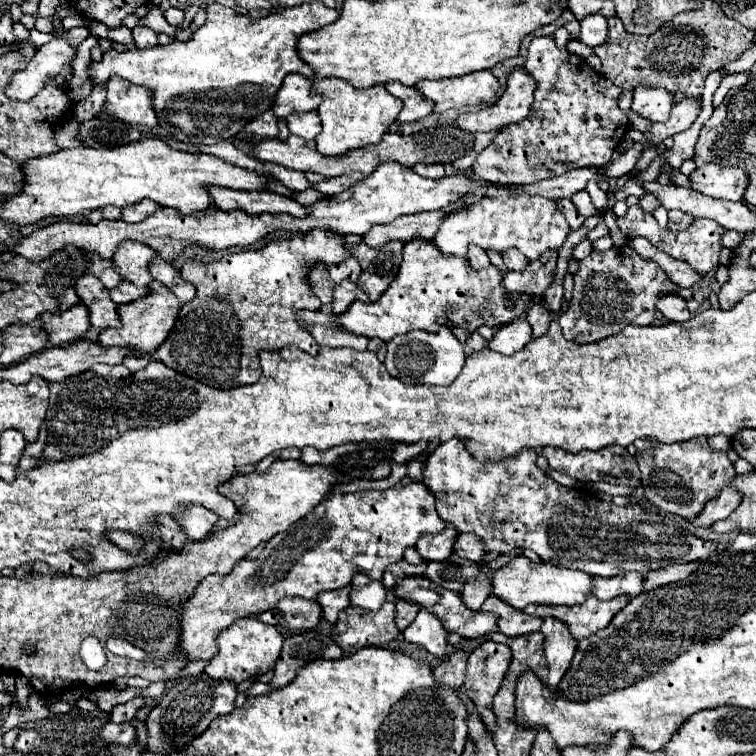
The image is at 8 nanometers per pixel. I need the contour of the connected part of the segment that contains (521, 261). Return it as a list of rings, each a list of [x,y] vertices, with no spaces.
[[[509,248],[507,252],[503,252],[503,262],[505,262],[507,270],[523,270],[529,260],[519,250]]]

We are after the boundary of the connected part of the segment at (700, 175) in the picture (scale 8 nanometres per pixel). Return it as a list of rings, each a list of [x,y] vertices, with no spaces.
[[[707,164],[697,168],[689,176],[689,184],[695,192],[705,194],[709,198],[739,202],[749,184],[749,178],[739,166],[723,168],[717,164]]]

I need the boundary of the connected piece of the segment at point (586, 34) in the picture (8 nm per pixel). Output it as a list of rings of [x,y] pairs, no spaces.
[[[591,14],[581,20],[581,32],[579,32],[579,42],[587,46],[599,46],[607,40],[607,18],[599,14]]]

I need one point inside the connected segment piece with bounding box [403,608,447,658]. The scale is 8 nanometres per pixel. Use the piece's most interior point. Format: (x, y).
(426, 631)

